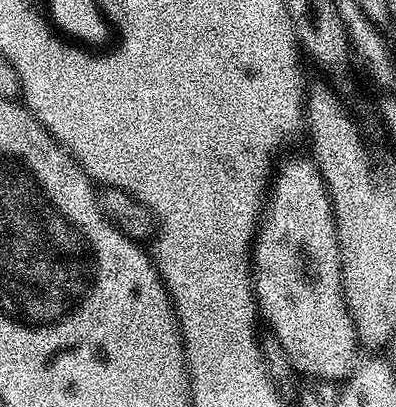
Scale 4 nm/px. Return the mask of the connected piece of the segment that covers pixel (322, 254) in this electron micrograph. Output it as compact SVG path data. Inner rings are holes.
M308 156L284 157L276 162L257 235L251 246L255 300L264 324L265 321L267 323L267 329L278 337L284 350L290 353L291 366L295 373L306 373L304 376L309 379L337 383L348 378L358 364L359 342L341 286L339 243L335 231L333 204L325 180L321 178L317 164L312 159Z

